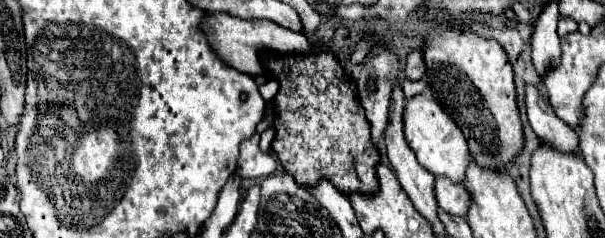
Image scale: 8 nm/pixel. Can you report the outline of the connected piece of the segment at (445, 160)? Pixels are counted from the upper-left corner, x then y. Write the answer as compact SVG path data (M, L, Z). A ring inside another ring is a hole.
M420 94L406 102L404 108L404 134L410 148L416 152L418 162L436 178L448 178L454 184L464 184L466 166L470 164L470 150L468 142L462 136L462 130L450 116L434 102L432 96Z

